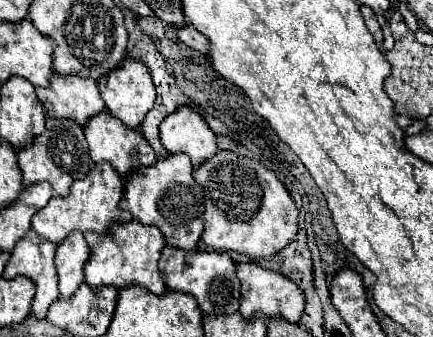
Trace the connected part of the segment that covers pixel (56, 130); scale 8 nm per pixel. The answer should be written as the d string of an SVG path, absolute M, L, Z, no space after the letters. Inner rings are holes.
M48 117L44 133L34 137L34 141L26 145L26 149L18 151L18 165L22 169L24 185L48 181L60 197L66 197L70 193L70 183L74 179L86 177L90 169L88 143L84 139L82 125L78 125L78 121L72 121L72 119L50 119ZM50 143L52 143L52 155L50 155Z

